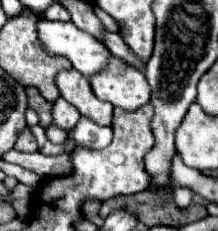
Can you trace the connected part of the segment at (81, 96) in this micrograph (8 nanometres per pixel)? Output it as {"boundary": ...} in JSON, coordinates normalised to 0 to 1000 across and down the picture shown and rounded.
{"boundary":[[[339,299],[284,307],[257,333],[257,377],[275,385],[275,420],[330,446],[376,506],[404,506],[450,541],[514,541],[523,463],[505,463],[505,446],[468,446],[459,429],[440,429],[385,325],[358,325],[358,307]]]}

